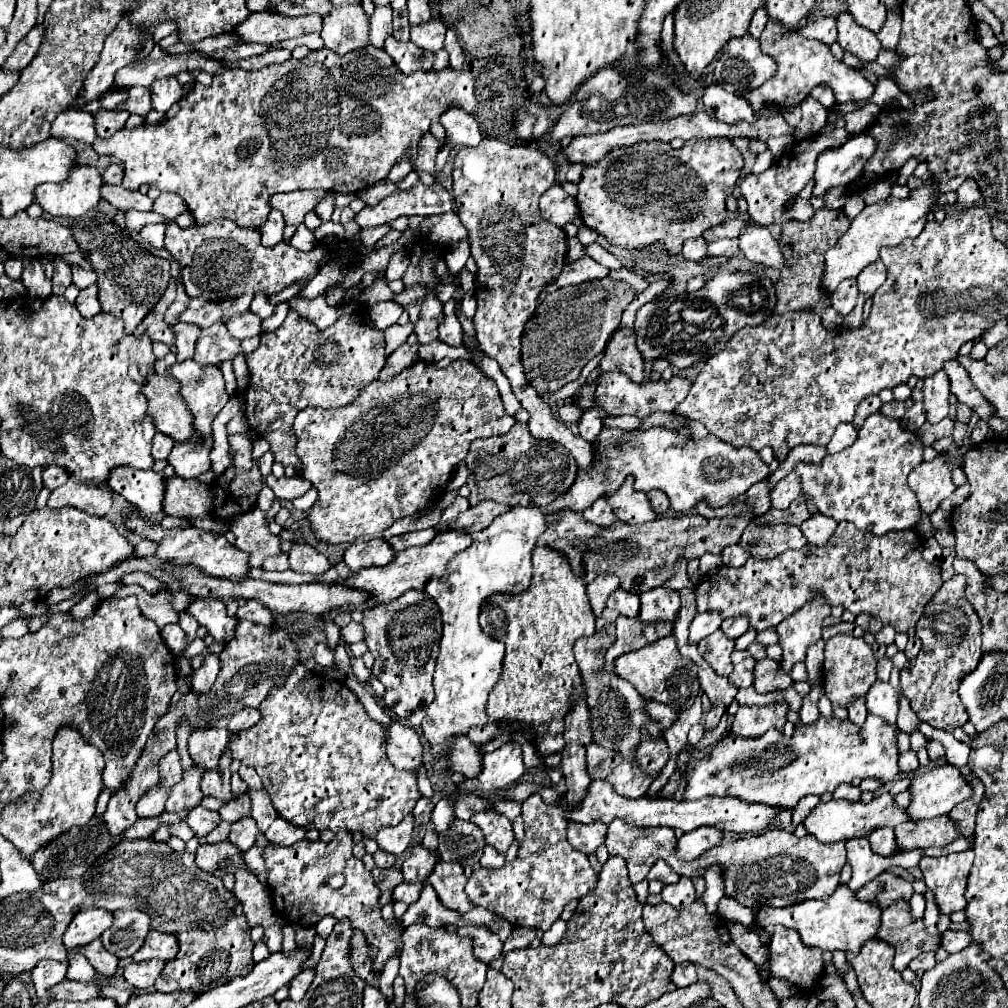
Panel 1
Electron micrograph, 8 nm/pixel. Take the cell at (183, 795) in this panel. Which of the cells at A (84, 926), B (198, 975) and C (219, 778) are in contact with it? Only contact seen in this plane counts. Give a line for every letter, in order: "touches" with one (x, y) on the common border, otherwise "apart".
A: apart
B: apart
C: touches (200, 784)

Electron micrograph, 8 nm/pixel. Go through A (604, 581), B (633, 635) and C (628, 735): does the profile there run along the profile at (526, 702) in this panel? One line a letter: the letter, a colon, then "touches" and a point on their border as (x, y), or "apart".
A: touches (589, 602)
B: apart
C: touches (575, 659)

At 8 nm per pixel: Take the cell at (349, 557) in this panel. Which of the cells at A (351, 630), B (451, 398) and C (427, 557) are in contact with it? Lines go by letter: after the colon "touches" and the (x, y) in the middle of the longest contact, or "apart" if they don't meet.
A: apart
B: touches (365, 540)
C: touches (379, 565)

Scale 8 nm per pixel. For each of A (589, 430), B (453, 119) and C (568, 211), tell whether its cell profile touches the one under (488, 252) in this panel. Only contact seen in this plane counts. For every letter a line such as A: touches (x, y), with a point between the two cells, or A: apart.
A: touches (586, 439)
B: touches (474, 146)
C: touches (540, 210)

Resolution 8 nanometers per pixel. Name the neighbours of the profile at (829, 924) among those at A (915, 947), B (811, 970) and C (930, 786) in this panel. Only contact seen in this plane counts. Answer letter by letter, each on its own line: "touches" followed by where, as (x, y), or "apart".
A: touches (880, 923)
B: touches (799, 934)
C: apart

